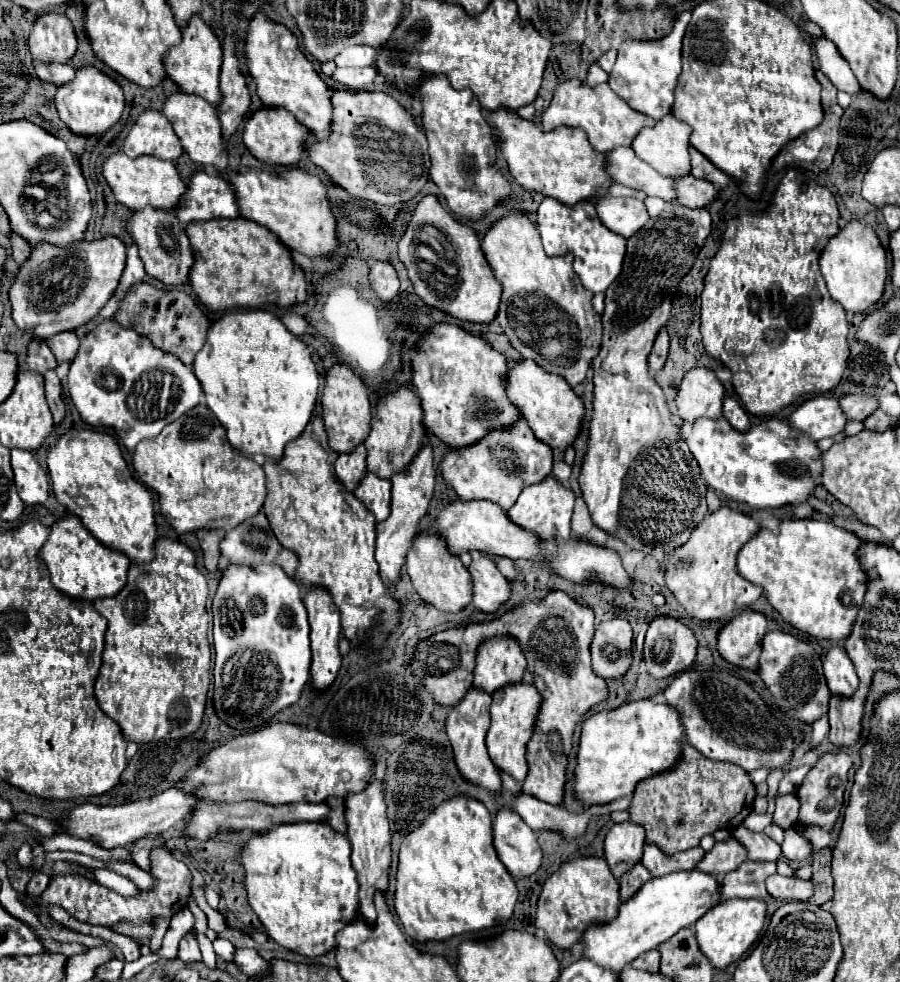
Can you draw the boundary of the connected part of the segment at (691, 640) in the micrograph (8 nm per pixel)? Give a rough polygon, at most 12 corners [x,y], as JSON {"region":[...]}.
{"region":[[673,617],[649,623],[643,663],[663,679],[689,669],[695,633]]}

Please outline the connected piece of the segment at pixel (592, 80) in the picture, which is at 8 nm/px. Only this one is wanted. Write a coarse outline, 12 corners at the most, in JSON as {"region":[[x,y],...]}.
{"region":[[597,63],[589,67],[587,83],[607,81],[607,73]]}

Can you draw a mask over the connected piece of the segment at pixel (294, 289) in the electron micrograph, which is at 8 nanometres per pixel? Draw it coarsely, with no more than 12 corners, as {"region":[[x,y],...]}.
{"region":[[245,217],[193,221],[189,283],[207,309],[289,307],[303,269]]}

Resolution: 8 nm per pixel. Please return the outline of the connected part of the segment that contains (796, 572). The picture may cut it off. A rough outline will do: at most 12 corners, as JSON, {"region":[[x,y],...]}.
{"region":[[763,527],[737,553],[787,623],[851,633],[867,585],[853,531]]}

